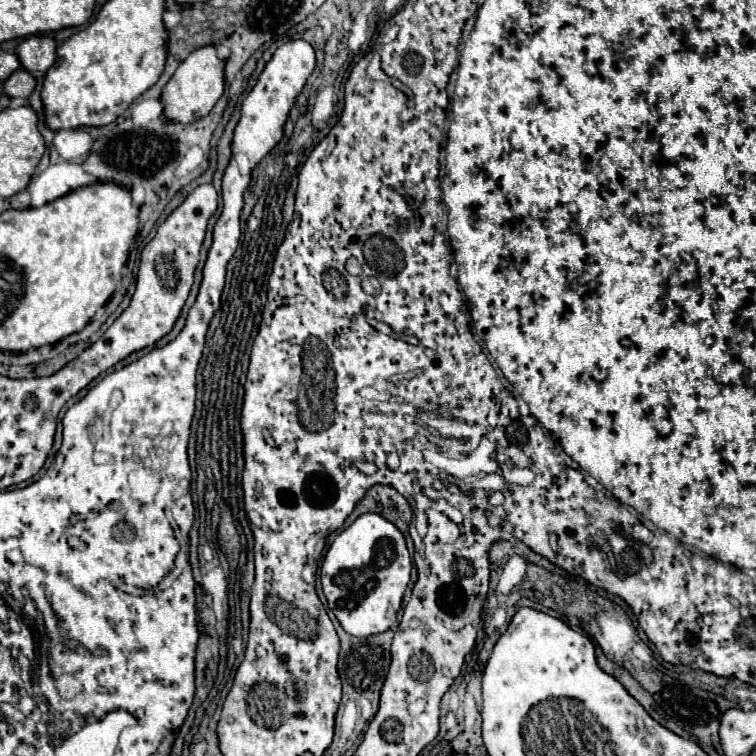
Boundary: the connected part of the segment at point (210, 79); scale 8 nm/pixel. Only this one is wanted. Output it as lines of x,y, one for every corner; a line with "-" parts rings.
205,45
195,49
175,71
171,81
165,85
161,101
163,101
163,113
169,121
179,123
191,123
193,119
205,117
211,113
219,97
225,89
225,61
217,57
215,45

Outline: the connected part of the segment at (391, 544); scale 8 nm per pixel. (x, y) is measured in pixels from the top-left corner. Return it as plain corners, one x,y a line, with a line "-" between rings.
365,513
331,543
321,565
321,585
329,609
341,627
355,637
391,629
397,621
403,593
411,579
411,557
403,533
379,513

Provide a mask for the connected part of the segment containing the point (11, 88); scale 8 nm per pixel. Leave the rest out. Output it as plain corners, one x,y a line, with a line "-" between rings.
17,69
7,81
3,81
5,93
9,97
21,97
21,99
29,99
35,85
37,85
37,81
27,69

